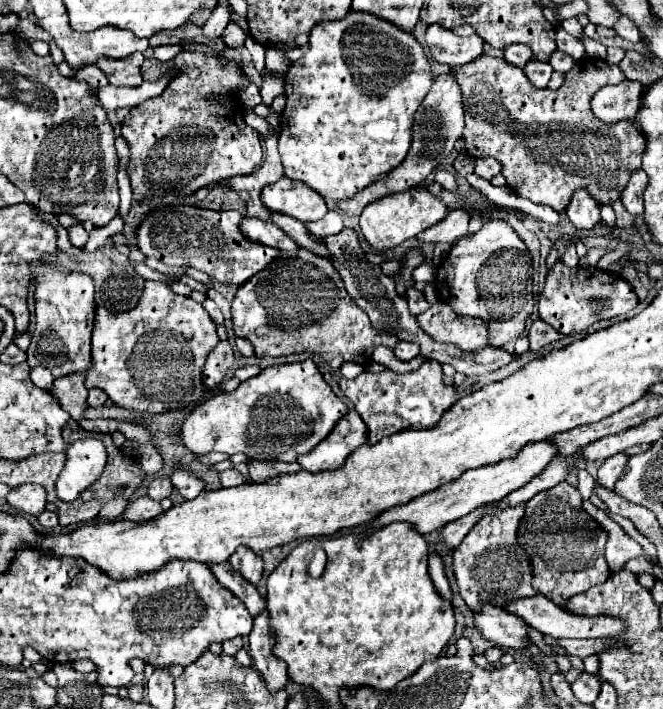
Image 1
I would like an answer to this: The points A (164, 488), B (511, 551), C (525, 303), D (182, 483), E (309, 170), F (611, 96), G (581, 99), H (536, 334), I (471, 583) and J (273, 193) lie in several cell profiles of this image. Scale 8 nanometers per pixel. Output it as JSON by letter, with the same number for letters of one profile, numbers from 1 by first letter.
{"A":1,"B":2,"C":3,"D":4,"E":5,"F":6,"G":7,"H":8,"I":2,"J":9}

